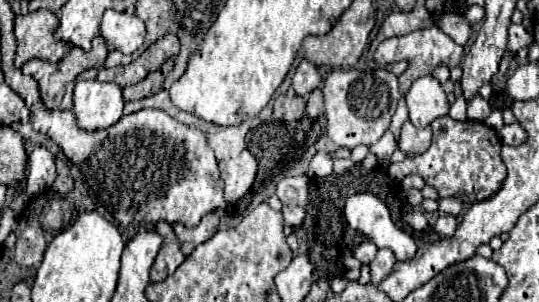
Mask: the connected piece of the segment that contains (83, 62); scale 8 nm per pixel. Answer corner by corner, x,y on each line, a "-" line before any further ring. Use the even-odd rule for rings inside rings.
74,47
56,65
48,63
48,61
40,61
40,59
30,59
28,63
24,63
22,73
36,79
42,103
46,109
52,111
52,109
60,107
66,83
74,81
82,71
86,71
90,67
94,67
90,61
90,55
86,51

